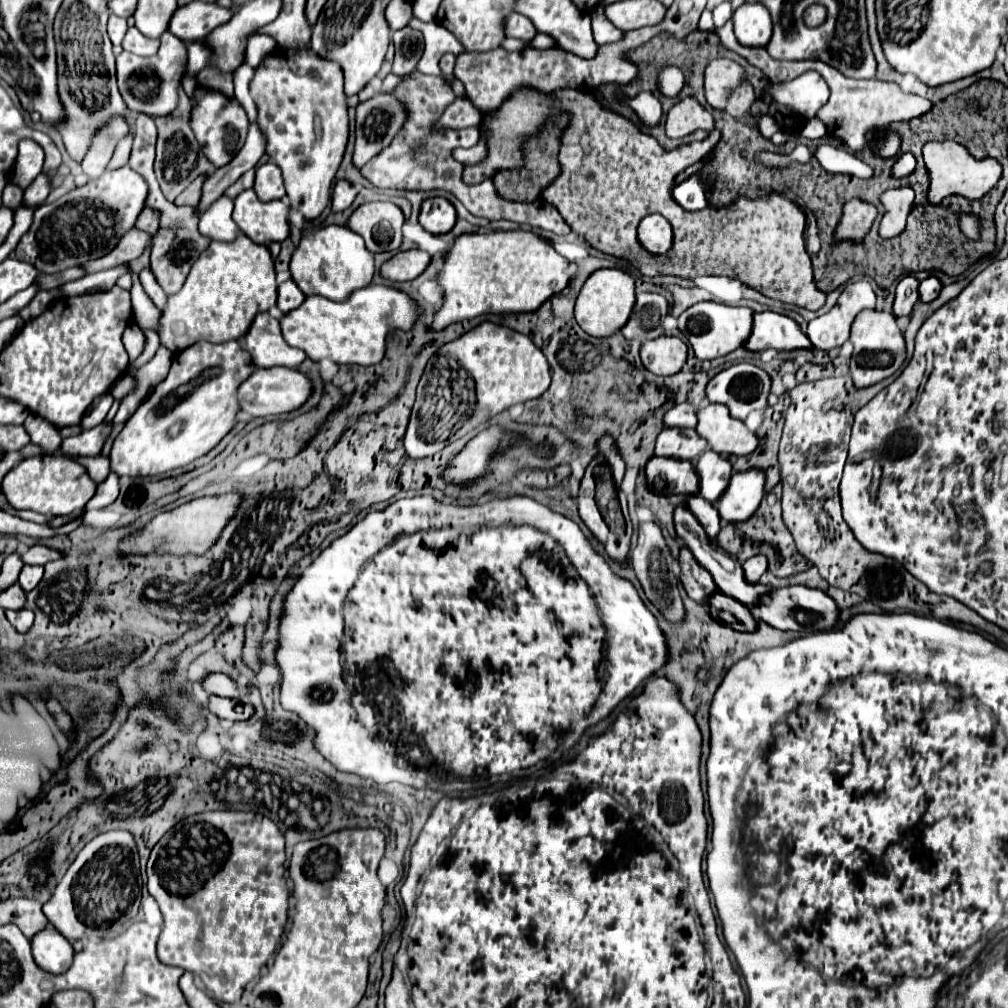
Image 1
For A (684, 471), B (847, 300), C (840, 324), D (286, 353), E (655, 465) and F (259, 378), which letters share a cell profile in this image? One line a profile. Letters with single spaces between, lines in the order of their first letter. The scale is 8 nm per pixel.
A E
B C
D
F

